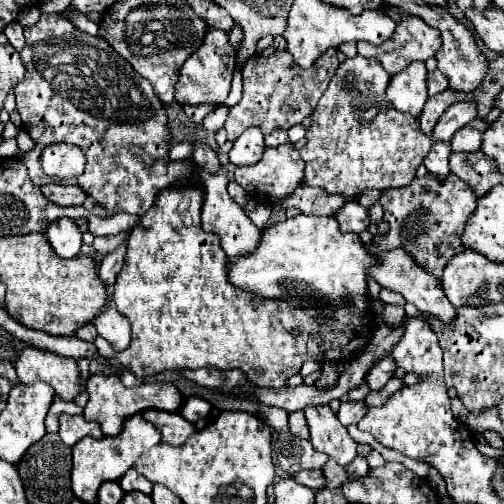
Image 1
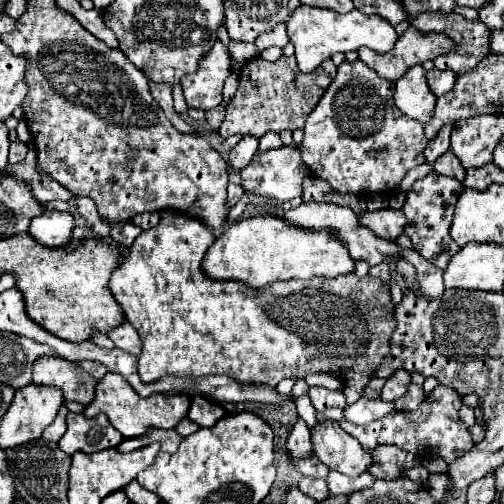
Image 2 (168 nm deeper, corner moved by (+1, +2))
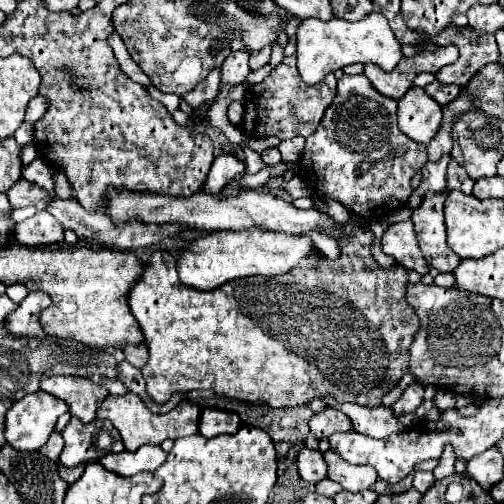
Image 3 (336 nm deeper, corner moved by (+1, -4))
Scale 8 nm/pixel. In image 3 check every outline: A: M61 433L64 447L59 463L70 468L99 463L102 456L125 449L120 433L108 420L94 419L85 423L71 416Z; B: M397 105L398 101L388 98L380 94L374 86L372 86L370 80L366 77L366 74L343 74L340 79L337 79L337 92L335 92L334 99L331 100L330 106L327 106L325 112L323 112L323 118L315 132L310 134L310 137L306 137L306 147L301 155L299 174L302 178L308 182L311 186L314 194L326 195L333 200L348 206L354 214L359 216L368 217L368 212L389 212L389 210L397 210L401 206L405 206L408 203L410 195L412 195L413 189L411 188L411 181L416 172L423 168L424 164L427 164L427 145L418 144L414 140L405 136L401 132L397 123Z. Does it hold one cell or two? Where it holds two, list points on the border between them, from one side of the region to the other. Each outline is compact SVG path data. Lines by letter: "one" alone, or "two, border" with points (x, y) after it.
A: one
B: one

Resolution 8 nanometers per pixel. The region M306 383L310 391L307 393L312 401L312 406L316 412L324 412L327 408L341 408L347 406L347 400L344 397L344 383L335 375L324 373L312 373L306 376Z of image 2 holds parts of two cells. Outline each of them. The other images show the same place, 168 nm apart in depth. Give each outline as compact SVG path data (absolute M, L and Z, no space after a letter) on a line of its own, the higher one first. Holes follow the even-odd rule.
M325 372L309 374L306 376L305 381L309 388L323 387L334 392L343 391L344 389L344 383L340 381L340 378L335 378L335 375L326 374Z
M310 387L309 389L310 391L307 394L316 412L324 412L327 408L333 407L344 409L347 406L343 391L334 392L323 387Z

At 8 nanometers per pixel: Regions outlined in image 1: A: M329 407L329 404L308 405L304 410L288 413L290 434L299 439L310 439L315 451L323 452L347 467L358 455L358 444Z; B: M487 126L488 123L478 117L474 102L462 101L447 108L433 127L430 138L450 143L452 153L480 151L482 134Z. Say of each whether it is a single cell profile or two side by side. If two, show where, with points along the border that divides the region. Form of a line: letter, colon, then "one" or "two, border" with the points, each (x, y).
A: two, border (304, 410), (303, 414), (310, 438)
B: two, border (477, 117), (471, 119), (457, 130), (451, 136), (450, 142)

